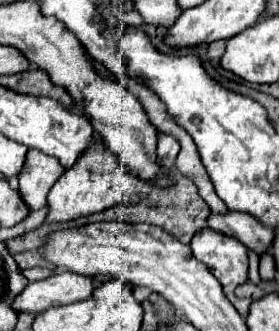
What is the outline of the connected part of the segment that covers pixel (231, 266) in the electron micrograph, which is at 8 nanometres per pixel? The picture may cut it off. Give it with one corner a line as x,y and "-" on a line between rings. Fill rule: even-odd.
207,228
207,232
199,232
199,236
191,240
191,250
193,256
201,260
223,286
239,286
247,282
247,250
237,240
219,236
219,232

